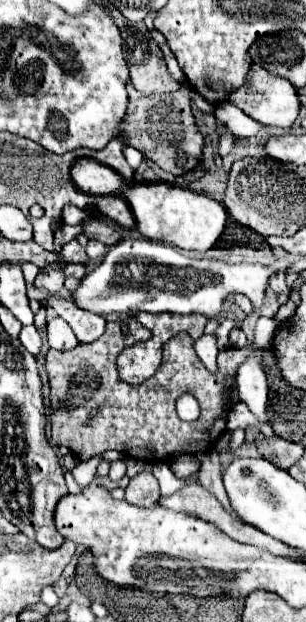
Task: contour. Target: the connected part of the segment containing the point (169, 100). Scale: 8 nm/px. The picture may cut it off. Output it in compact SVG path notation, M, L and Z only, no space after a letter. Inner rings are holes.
M128 83L128 111L122 123L124 135L128 135L128 143L144 153L146 159L154 161L160 169L172 175L184 175L194 169L202 159L204 137L196 125L192 115L192 91L188 85L174 93L152 93L142 95Z

